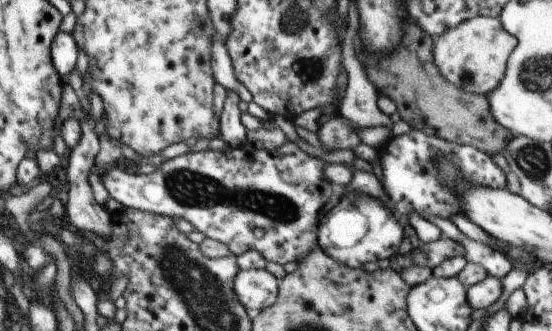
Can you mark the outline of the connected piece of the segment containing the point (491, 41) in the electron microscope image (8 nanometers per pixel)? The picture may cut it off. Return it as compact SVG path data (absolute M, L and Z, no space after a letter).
M478 16L463 21L434 41L434 63L442 77L458 89L488 97L504 79L506 64L518 40L509 34L498 18Z

